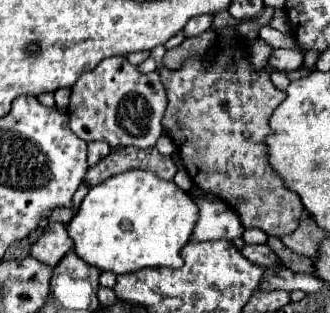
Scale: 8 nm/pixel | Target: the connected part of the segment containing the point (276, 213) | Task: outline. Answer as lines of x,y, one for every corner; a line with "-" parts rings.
232,26
222,28
220,32
228,38
218,46
214,62
208,62
206,58
190,58
180,70
162,70
162,84
168,94
168,108
162,124
180,148
182,162
198,188
216,194
226,204
230,204
238,212
246,228
260,228
270,236
280,238
298,228
298,220
304,210
300,196
294,196
294,192
290,192
282,182
282,176
278,176
278,172
274,172
274,168
270,166
268,146
264,142
266,136
272,134
268,120
286,98
286,92
274,88
266,70
252,70
246,58
246,42
234,34

